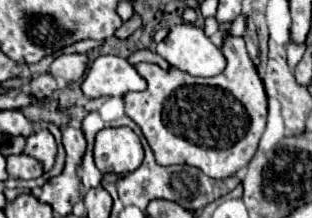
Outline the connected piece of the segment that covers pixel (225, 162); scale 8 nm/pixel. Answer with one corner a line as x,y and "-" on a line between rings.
219,24
221,38
231,40
231,44
222,44
221,46
223,55
227,58
227,68
217,76
197,78
187,72
179,72
179,68
171,68
171,66
167,70
163,70
157,64
149,64
149,62
135,64
135,70
139,72
139,76
143,76
147,80
147,90
127,92
123,96
125,114
141,128
143,136
147,138
151,150
155,154
155,160
161,166
189,164
189,166
197,166
211,178
223,180
223,178
233,176
239,168
247,166
257,150
259,138
267,124
267,94
265,94
263,82
259,80
255,66
247,54
245,40
241,36
231,36
229,34
231,26
233,24

